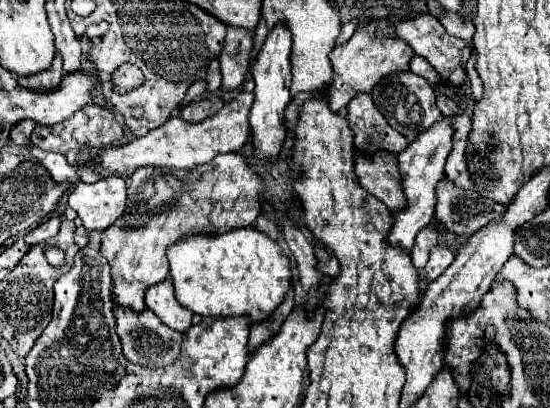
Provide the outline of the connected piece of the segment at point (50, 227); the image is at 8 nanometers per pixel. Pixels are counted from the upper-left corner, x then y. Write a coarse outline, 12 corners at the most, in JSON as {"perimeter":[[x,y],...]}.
{"perimeter":[[56,215],[24,235],[28,245],[52,239],[60,229]]}

